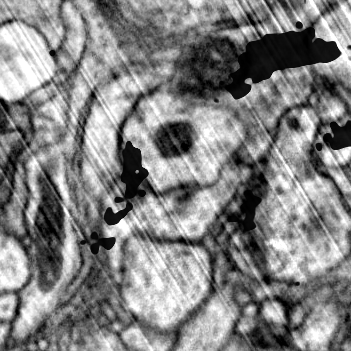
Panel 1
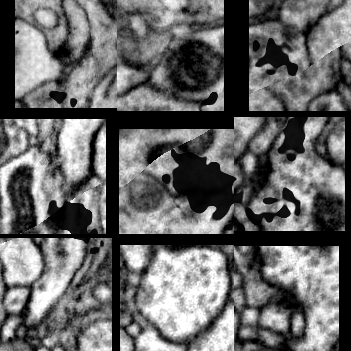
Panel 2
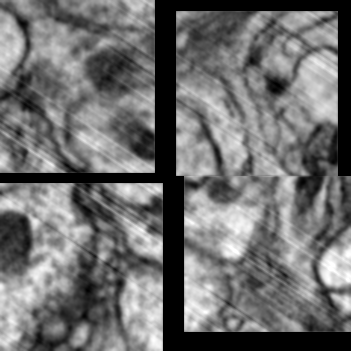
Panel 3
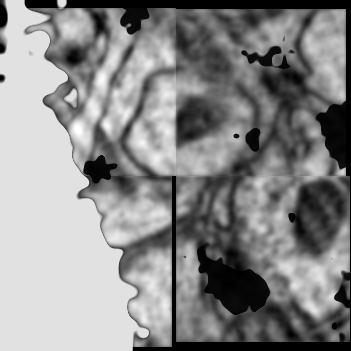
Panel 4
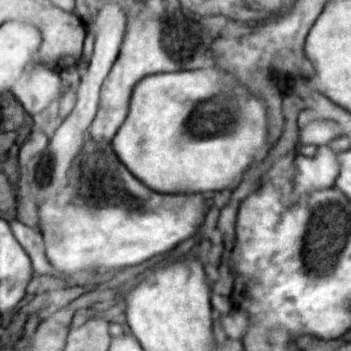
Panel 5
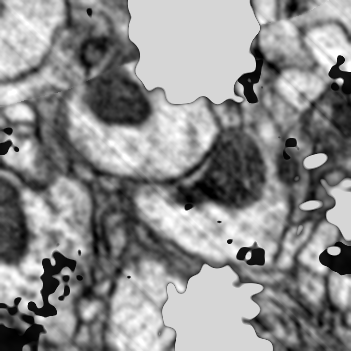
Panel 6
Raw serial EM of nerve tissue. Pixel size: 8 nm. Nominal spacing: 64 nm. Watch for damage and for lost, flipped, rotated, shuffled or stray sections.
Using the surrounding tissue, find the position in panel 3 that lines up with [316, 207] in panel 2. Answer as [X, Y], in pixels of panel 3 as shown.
[25, 230]

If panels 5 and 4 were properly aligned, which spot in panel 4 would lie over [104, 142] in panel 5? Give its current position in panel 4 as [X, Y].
[115, 137]

